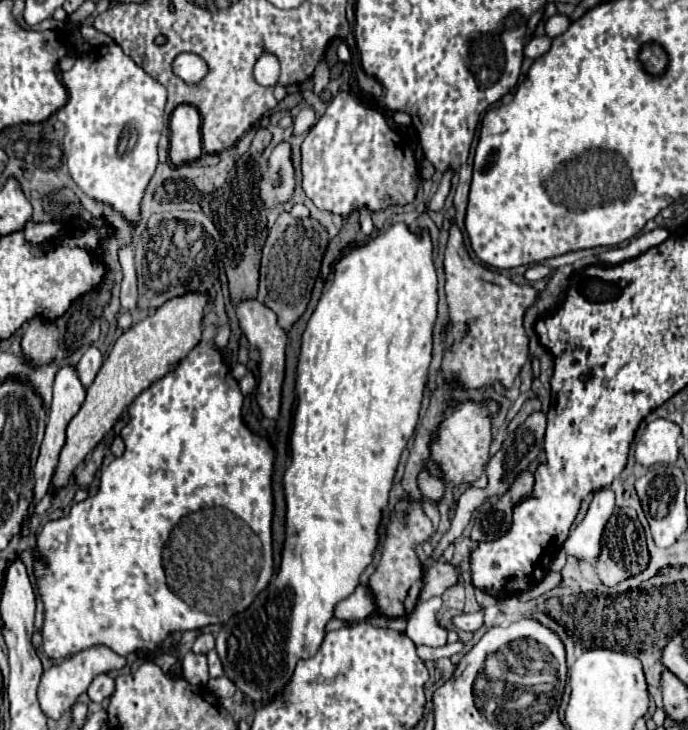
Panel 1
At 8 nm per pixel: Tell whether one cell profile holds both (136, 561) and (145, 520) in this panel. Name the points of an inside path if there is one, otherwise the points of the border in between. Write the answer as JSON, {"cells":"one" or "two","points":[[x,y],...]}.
{"cells":"one","points":[[144,539]]}

